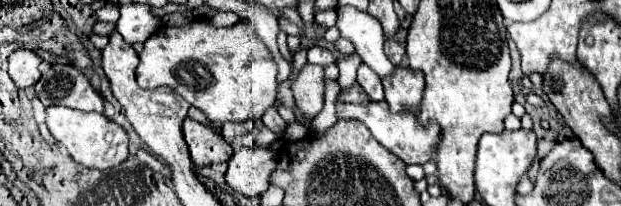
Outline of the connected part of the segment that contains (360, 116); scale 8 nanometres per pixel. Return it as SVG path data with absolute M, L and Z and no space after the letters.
M336 99L336 117L338 119L354 119L354 121L364 123L370 129L370 133L374 135L374 139L380 145L384 145L390 153L400 157L406 165L412 165L412 163L422 165L422 163L430 161L432 151L438 143L438 127L434 123L430 127L424 127L418 121L418 117L414 117L414 115L390 113L386 101L380 101L380 103L370 101L368 105L354 105L354 103L344 105L344 103L340 103L340 99Z

